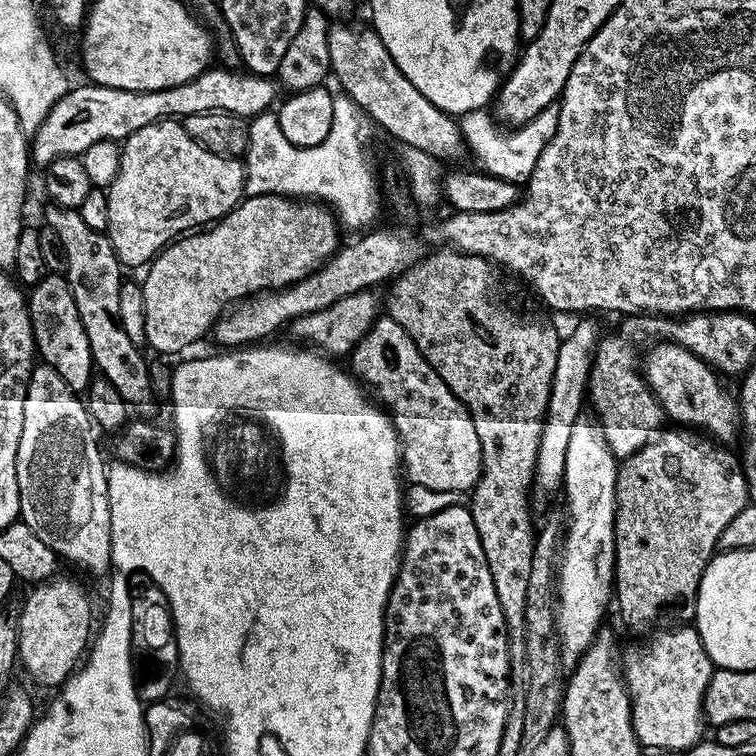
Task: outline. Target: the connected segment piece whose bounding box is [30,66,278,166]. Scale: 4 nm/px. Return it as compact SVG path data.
M209 66L190 82L182 82L182 86L170 86L166 90L135 92L84 82L81 88L69 87L67 94L54 102L50 114L46 114L42 126L31 137L30 160L33 165L47 166L63 156L80 158L86 150L90 150L90 146L94 146L94 142L123 142L150 123L190 114L225 112L245 118L261 116L277 103L276 92L278 84L273 77L255 76L250 71L233 70L228 66Z

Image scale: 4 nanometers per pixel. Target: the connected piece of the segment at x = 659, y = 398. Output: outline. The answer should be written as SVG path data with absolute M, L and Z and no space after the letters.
M656 342L647 349L646 355L643 357L642 375L652 395L656 397L656 401L664 407L664 415L669 421L676 420L672 422L680 426L687 426L692 430L699 430L717 442L729 442L728 440L734 439L735 436L737 439L738 433L742 428L740 409L737 401L734 399L733 393L731 396L731 394L720 385L721 377L717 375L714 369L712 369L705 360L698 359L693 352L677 344L671 342Z

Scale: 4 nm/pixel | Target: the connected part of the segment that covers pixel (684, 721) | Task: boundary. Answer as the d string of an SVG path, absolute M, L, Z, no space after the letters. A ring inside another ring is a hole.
M695 627L676 628L673 632L664 632L652 648L636 648L622 660L624 684L628 687L628 696L632 700L632 725L638 742L645 749L665 748L672 754L680 753L683 748L693 748L702 739L700 731L706 728L704 718L704 695L714 671L712 659L702 646L702 638Z

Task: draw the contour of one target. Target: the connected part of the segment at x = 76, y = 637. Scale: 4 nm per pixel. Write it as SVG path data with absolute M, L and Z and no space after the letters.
M60 579L37 583L33 587L36 589L25 598L20 608L18 638L19 663L22 668L32 675L34 683L45 684L53 689L63 685L73 669L81 663L89 647L88 635L92 632L92 604L83 586L76 580Z

